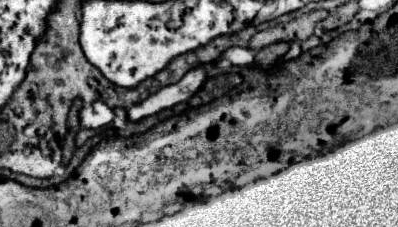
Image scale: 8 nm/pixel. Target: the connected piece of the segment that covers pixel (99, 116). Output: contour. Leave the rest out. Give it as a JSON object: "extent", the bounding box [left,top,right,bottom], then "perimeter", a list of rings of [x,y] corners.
{"extent":[78,101,114,129],"perimeter":[[[92,101],[90,105],[78,111],[78,117],[84,129],[98,129],[108,125],[114,119],[114,111],[104,101]]]}

